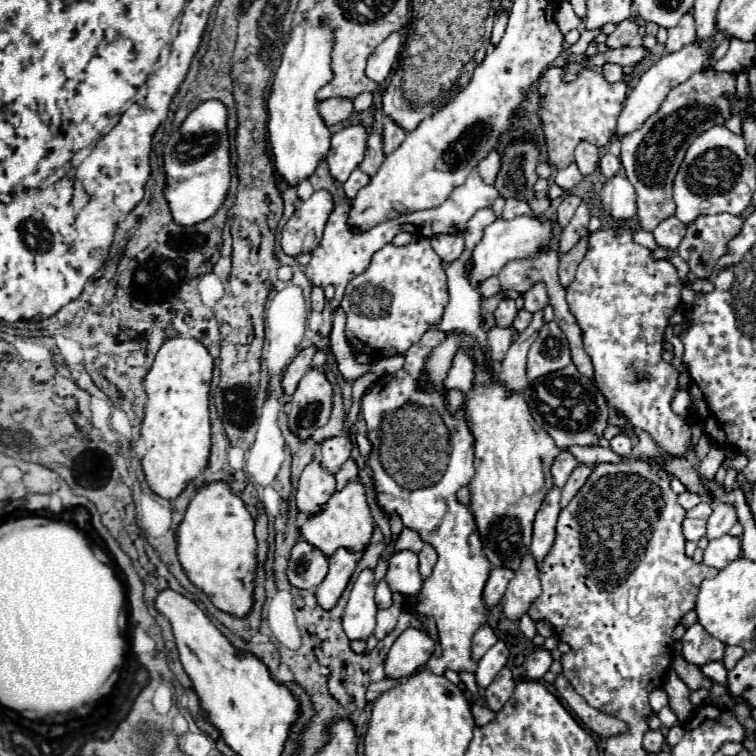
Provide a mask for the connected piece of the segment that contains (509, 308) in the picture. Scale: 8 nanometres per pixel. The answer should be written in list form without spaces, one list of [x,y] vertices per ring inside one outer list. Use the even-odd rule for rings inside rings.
[[[505,298],[501,300],[499,308],[495,310],[495,320],[497,320],[497,326],[501,328],[509,328],[513,324],[513,318],[517,314],[517,306],[515,306],[515,300],[513,298]]]

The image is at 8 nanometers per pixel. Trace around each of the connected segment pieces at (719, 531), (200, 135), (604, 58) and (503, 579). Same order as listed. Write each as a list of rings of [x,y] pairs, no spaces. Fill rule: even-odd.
[[[721,502],[715,504],[713,514],[707,520],[707,534],[705,534],[707,540],[715,540],[715,538],[725,536],[735,522],[737,522],[735,510],[729,504],[721,504]]]
[[[207,100],[199,104],[181,124],[179,132],[171,134],[163,150],[167,172],[165,196],[173,220],[183,226],[193,226],[217,214],[231,186],[231,144],[227,132],[229,112],[223,102]]]
[[[625,46],[625,48],[617,48],[617,50],[609,50],[607,54],[595,54],[593,60],[591,56],[585,56],[583,62],[591,66],[603,66],[605,62],[611,62],[611,64],[619,64],[619,66],[631,66],[631,64],[637,64],[641,62],[645,56],[649,54],[647,48],[631,48],[631,46]]]
[[[493,568],[491,570],[491,576],[485,584],[485,590],[483,590],[483,600],[487,606],[495,606],[499,604],[499,600],[503,598],[505,594],[505,588],[509,584],[509,580],[513,578],[513,570],[511,568]]]

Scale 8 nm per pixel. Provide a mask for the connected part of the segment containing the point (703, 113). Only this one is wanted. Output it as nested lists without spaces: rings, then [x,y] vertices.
[[[701,70],[693,74],[687,82],[679,84],[669,92],[665,104],[645,120],[637,132],[629,132],[623,136],[621,142],[621,164],[627,172],[629,182],[637,190],[637,216],[641,228],[653,232],[653,228],[675,214],[675,202],[671,196],[673,178],[685,158],[689,144],[701,132],[707,132],[713,126],[725,126],[731,118],[733,108],[731,102],[737,98],[737,76],[731,72],[715,72],[715,70]]]

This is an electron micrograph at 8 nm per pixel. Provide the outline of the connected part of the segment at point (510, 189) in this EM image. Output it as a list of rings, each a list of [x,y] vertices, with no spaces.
[[[513,142],[501,156],[501,170],[495,182],[495,188],[503,198],[527,200],[531,204],[533,216],[541,216],[549,208],[549,198],[537,198],[533,194],[537,162],[539,150],[531,142]]]

